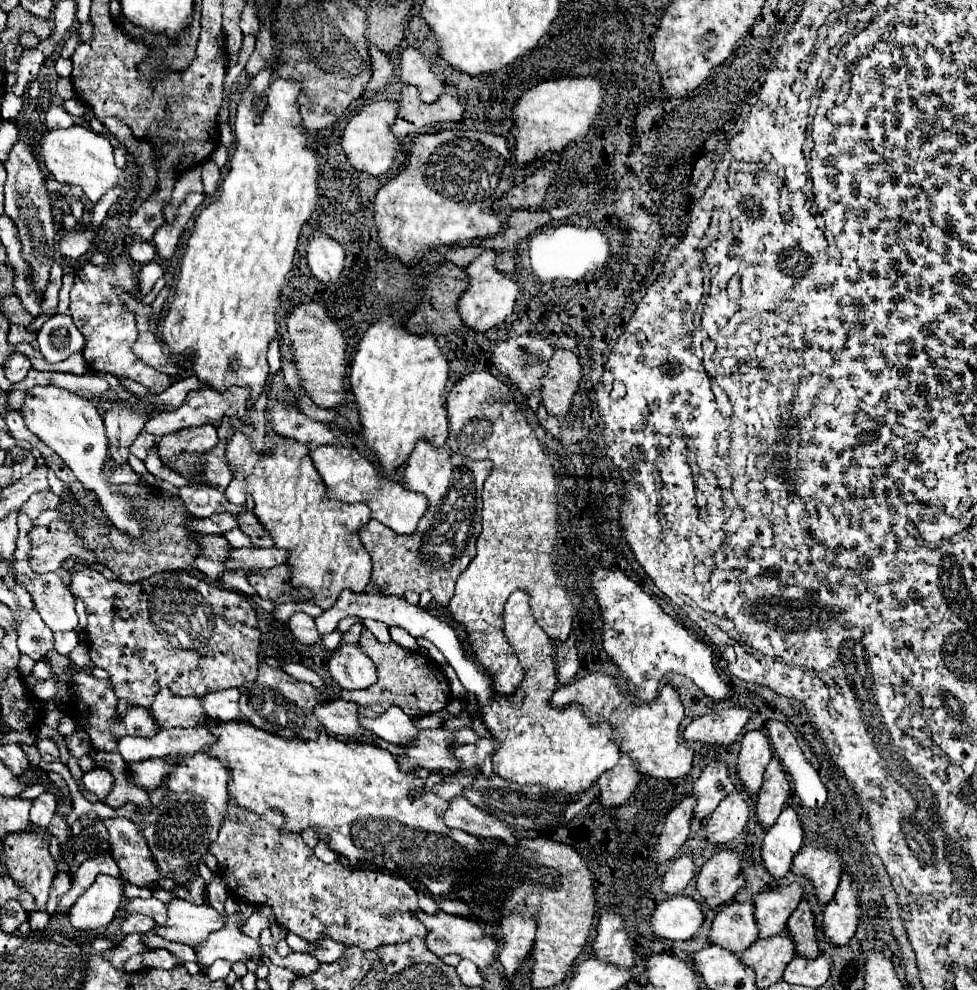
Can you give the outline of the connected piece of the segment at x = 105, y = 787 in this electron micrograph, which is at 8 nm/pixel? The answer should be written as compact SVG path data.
M95 767L93 771L83 775L83 785L87 787L87 791L95 793L99 797L99 801L103 801L103 797L113 787L113 775L107 769L103 769L103 767Z

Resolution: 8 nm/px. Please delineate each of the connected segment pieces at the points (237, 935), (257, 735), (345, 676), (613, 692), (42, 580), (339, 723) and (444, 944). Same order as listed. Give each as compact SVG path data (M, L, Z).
M229 896L225 903L225 912L228 920L223 929L209 935L209 941L201 945L201 949L195 949L199 955L201 965L211 965L217 959L229 959L229 961L253 961L255 957L263 959L263 945L259 941L253 941L251 937L243 935L237 927L235 914L239 911L239 901Z
M227 721L207 727L217 733L217 741L211 747L205 747L205 751L213 757L219 757L223 765L229 767L227 789L241 807L255 813L279 809L285 815L287 831L303 831L313 827L319 835L327 833L331 837L331 849L347 857L353 867L367 863L377 869L385 869L395 877L407 879L409 883L417 881L419 887L425 887L433 899L441 899L451 893L447 885L447 867L449 871L461 869L463 861L477 857L485 847L483 839L445 827L441 817L449 807L449 801L425 789L425 785L441 783L445 775L431 773L427 779L419 779L411 771L401 771L397 759L377 745L343 743L335 737L327 737L325 731L321 731L317 741L281 739L249 725L247 721Z
M343 643L329 661L329 671L333 679L343 689L365 689L377 681L373 661L361 651L359 643Z
M593 671L581 679L575 679L573 683L557 687L551 697L551 705L563 709L567 703L581 705L585 713L589 713L591 721L599 721L597 717L609 717L609 723L613 725L613 729L617 729L623 753L627 753L635 763L639 763L639 771L643 775L679 779L691 771L695 751L685 745L685 739L679 733L679 725L685 719L685 711L673 685L665 685L651 703L639 705L637 697L623 693L615 677L601 671Z
M19 513L19 539L17 539L17 553L15 553L15 563L13 563L13 575L17 579L17 583L21 583L33 597L35 609L39 611L41 619L47 623L47 627L51 631L73 631L77 627L77 613L75 613L75 597L69 591L71 585L71 571L61 567L53 573L35 573L29 565L29 551L31 551L31 537L29 531L31 527L35 527L33 519L29 519L29 515Z
M335 699L327 705L317 707L315 715L333 735L345 739L359 739L363 735L363 727L359 723L359 705L355 703Z
M417 911L415 917L421 919L421 923L427 927L427 947L429 947L429 951L433 951L439 957L461 955L465 959L471 959L483 971L495 961L495 957L499 953L499 941L495 937L487 935L477 921L457 917L457 915L449 915L449 913L443 913L443 911L439 911L437 915L427 915L423 911Z

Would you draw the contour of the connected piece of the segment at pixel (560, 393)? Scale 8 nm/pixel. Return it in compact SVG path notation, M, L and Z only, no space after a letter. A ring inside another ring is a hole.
M557 347L555 355L549 361L549 373L543 377L543 405L549 415L563 417L571 409L573 397L579 389L579 381L583 377L583 367L579 357L567 349Z

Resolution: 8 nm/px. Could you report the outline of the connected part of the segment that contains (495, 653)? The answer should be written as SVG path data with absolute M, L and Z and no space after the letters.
M473 371L455 383L451 393L447 395L447 413L449 413L449 429L453 431L447 439L447 445L471 459L491 459L493 471L483 487L483 509L481 523L483 531L477 537L477 555L467 565L467 569L459 575L455 585L455 595L449 603L449 611L453 619L465 625L469 633L469 643L475 651L475 659L491 673L493 689L505 695L513 693L513 689L525 677L525 671L515 655L515 649L503 635L503 611L505 601L515 589L527 589L531 593L531 609L539 625L549 633L549 637L565 641L573 629L575 605L569 599L565 585L561 583L561 575L555 569L553 553L557 549L557 507L559 507L559 475L555 473L549 455L541 449L531 425L521 413L519 405L513 399L513 385L495 377L491 371Z

